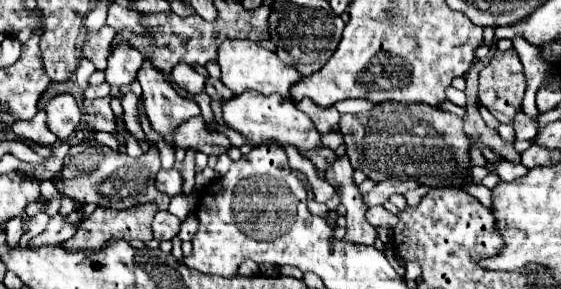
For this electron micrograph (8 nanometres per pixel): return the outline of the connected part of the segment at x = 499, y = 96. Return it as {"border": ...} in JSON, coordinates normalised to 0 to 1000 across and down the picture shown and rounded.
{"border":[[[916,173],[891,180],[877,194],[873,221],[856,249],[852,339],[856,360],[898,429],[909,429],[920,381],[930,367],[930,332],[938,311],[938,277],[930,256],[930,221]]]}

